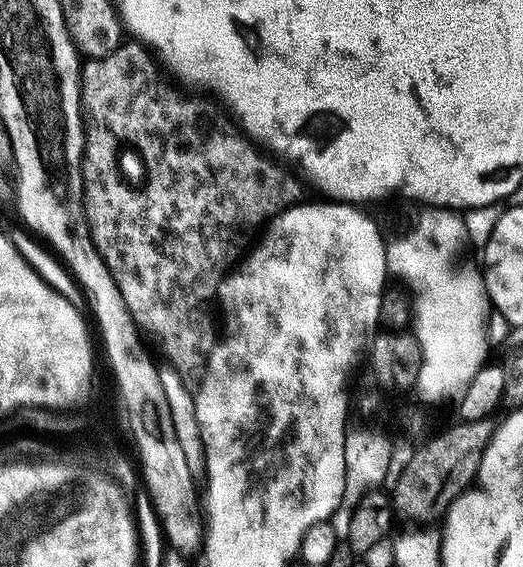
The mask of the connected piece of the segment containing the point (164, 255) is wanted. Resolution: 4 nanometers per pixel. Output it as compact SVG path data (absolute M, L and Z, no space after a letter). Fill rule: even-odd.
M137 41L123 42L112 53L99 59L86 59L81 64L82 110L86 128L86 148L82 154L82 197L94 248L100 257L104 257L104 265L108 265L120 289L120 297L124 297L124 305L132 313L134 322L142 329L150 327L151 333L158 335L161 354L168 360L169 366L183 377L191 377L197 376L205 368L206 356L216 342L214 315L216 319L216 296L220 281L239 262L260 228L283 210L284 204L295 202L294 194L298 187L288 179L282 183L282 171L277 167L279 164L247 139L236 126L235 120L224 113L217 102L209 98L198 100L177 95L162 83L154 86L158 71L159 64L152 58L151 52ZM106 104L110 105L110 131L114 131L114 135L126 135L126 139L130 139L129 150L142 158L142 167L136 171L141 185L133 187L129 182L118 183L118 179L106 179ZM182 163L186 163L186 175L192 174L192 179L196 175L198 195L192 193L190 197L182 197L182 193L168 195L166 189L156 189L156 197L162 201L156 201L158 207L152 209L152 201L146 201L152 195L146 195L145 189L148 186L178 187L180 191ZM170 347L194 347L198 363L182 363L182 359L178 359Z

